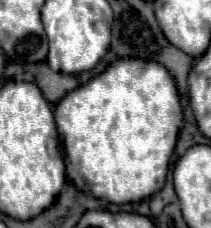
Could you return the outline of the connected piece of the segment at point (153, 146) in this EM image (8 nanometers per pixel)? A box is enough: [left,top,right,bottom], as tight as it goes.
[53,58,183,204]

